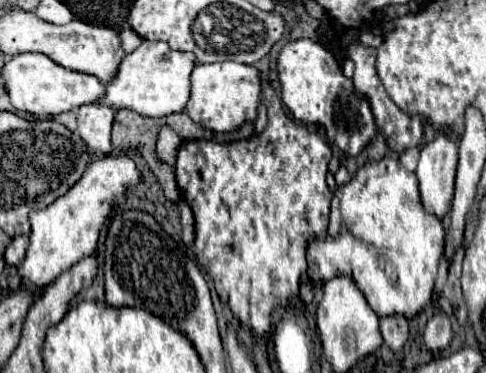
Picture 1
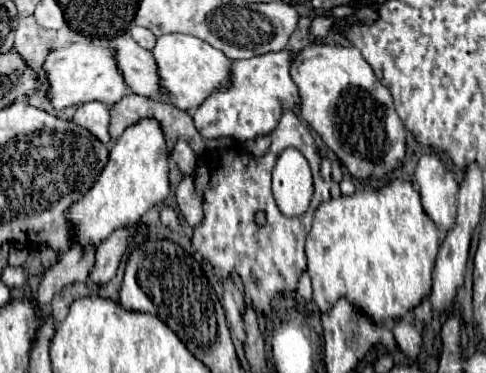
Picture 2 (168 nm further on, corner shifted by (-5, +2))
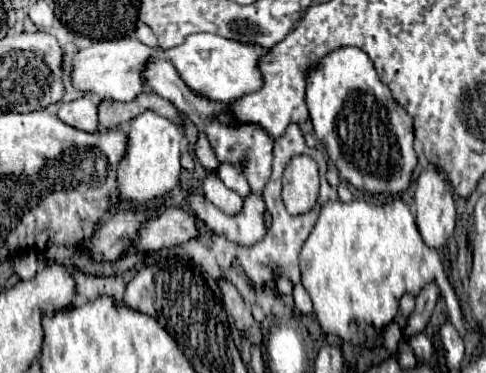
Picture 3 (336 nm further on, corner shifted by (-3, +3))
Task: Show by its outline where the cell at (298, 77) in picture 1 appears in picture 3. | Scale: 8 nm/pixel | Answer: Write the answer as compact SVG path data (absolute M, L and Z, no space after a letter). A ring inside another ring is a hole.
M340 47L312 67L306 85L306 105L316 139L326 147L332 163L350 185L390 195L408 189L416 167L412 119L392 99L390 89L378 79L370 57L362 49Z

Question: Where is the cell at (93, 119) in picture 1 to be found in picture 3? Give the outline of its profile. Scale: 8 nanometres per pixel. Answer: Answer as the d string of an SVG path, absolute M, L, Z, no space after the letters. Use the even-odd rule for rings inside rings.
M84 95L82 99L76 99L72 103L64 103L60 105L58 113L56 113L64 123L82 129L82 131L98 131L98 107L94 105L94 101Z

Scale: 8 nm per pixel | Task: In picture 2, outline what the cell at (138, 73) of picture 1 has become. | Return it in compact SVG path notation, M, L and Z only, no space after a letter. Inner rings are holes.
M168 34L158 38L156 48L152 50L158 62L158 74L162 78L162 88L168 92L168 102L180 110L198 108L212 92L224 90L230 86L232 62L224 56L222 50L210 46L208 42L188 36L188 34Z

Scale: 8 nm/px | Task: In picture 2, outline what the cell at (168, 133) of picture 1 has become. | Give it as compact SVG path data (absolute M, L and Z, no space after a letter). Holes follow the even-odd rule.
M178 140L176 146L174 146L174 150L172 150L172 160L174 160L176 166L182 170L182 174L192 176L194 170L196 170L198 156L196 156L196 152L188 146L188 142Z

